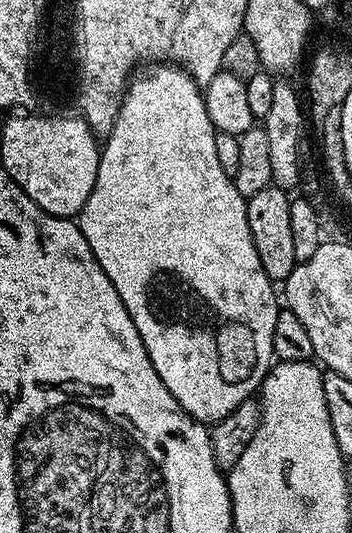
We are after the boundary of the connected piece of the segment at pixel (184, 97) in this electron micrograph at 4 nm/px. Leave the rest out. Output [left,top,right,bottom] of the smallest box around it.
[77,64,281,424]

